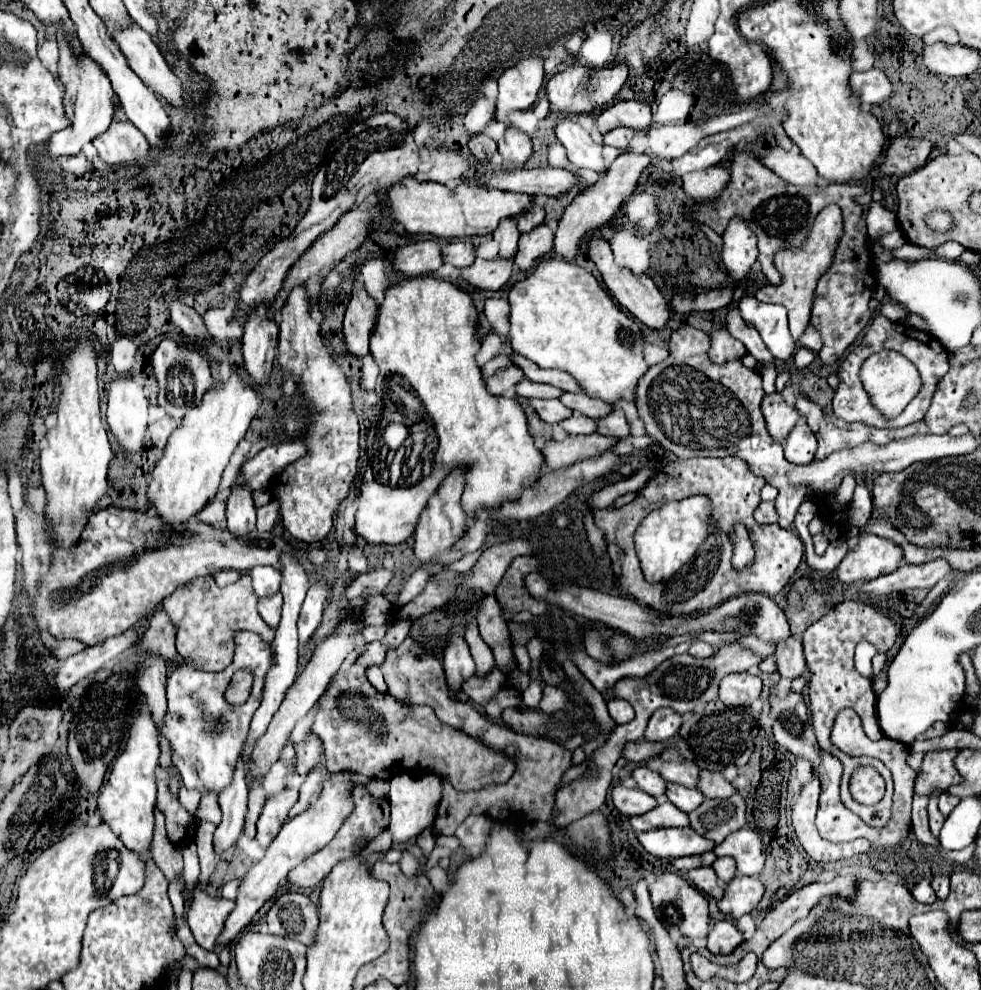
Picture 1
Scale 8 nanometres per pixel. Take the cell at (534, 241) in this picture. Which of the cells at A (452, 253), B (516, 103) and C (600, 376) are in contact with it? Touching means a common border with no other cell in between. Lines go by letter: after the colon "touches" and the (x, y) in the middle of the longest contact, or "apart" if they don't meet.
A: apart
B: apart
C: touches (536, 264)

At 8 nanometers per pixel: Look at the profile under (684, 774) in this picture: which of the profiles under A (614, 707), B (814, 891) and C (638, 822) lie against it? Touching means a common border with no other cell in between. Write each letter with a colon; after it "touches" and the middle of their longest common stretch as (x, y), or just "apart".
A: apart
B: apart
C: apart

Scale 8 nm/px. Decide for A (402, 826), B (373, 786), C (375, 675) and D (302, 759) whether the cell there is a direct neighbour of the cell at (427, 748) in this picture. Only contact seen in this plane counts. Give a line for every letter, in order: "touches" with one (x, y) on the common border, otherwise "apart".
A: touches (399, 772)
B: touches (381, 778)
C: touches (371, 683)
D: touches (321, 744)

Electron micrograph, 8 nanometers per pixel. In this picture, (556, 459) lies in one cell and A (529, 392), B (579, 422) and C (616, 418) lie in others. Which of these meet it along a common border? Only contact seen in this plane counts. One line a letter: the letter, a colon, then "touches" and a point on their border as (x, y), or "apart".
A: apart
B: touches (582, 434)
C: touches (607, 435)

